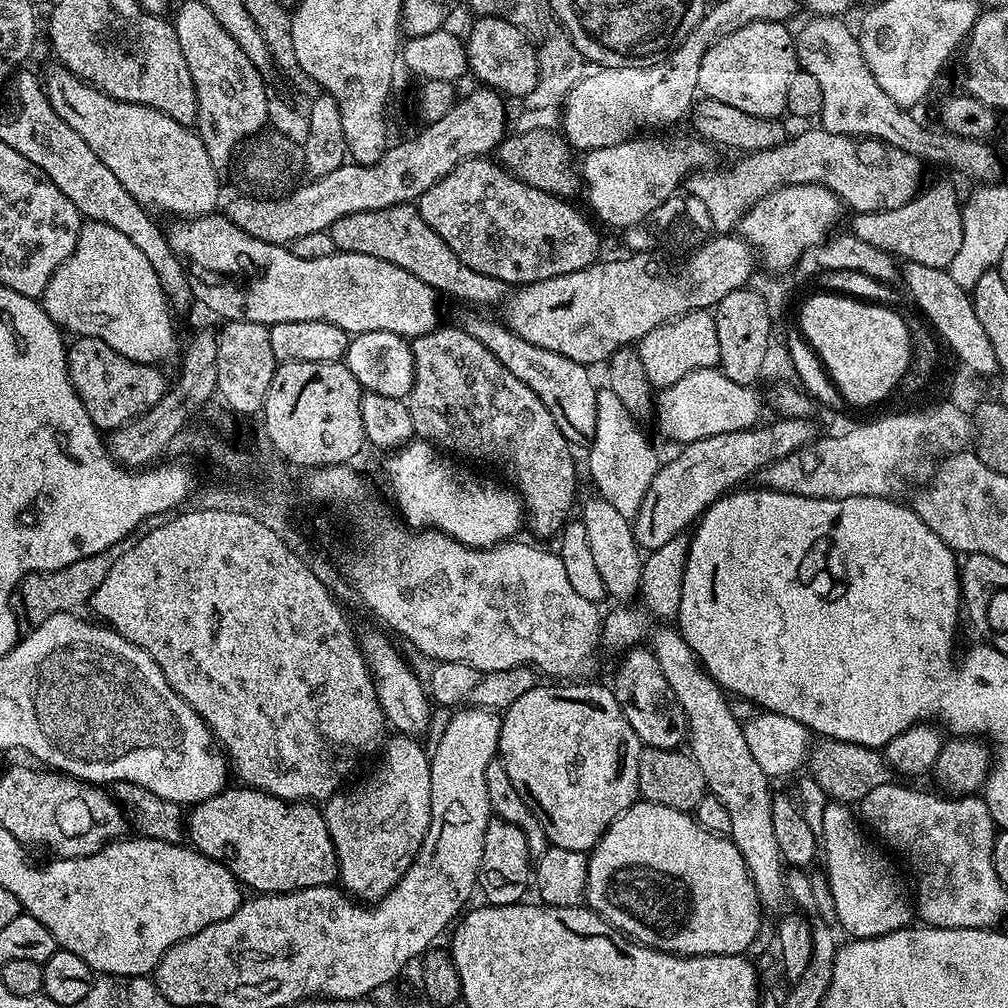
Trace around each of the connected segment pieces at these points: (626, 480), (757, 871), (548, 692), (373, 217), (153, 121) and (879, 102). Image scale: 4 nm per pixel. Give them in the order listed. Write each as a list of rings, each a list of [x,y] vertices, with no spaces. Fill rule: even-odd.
[[[607,386],[599,387],[595,396],[595,438],[588,446],[588,470],[599,492],[599,497],[610,502],[612,506],[629,520],[635,519],[638,509],[645,498],[645,492],[652,485],[660,465],[660,458],[653,448],[644,441],[635,419],[629,414],[618,394]]]
[[[664,626],[661,632],[651,633],[650,651],[654,658],[658,658],[658,666],[662,666],[662,674],[666,674],[666,682],[670,682],[674,698],[682,702],[692,744],[690,755],[702,770],[707,791],[719,798],[730,814],[730,838],[746,862],[746,870],[754,882],[760,903],[765,909],[776,908],[786,900],[786,865],[780,857],[778,837],[774,835],[774,789],[768,785],[771,784],[770,778],[762,766],[758,766],[754,754],[750,754],[744,724],[732,713],[724,689],[702,670],[696,653],[679,631],[668,627],[672,626]]]
[[[540,682],[535,688],[526,690],[526,694],[522,694],[522,698],[518,698],[518,702],[503,709],[500,716],[500,747],[498,749],[498,759],[506,766],[506,774],[510,774],[510,778],[514,782],[514,790],[518,790],[518,794],[522,794],[522,802],[526,802],[526,806],[530,806],[530,810],[534,810],[538,822],[542,822],[542,830],[546,830],[549,845],[562,850],[578,850],[585,854],[591,853],[592,847],[599,842],[604,831],[614,823],[621,812],[627,810],[631,804],[637,803],[640,790],[638,762],[642,751],[638,734],[634,734],[634,726],[630,726],[630,722],[626,722],[626,714],[622,714],[622,710],[618,706],[615,691],[611,687],[603,688],[600,684],[588,683],[592,682],[568,682],[563,686],[556,682]]]
[[[415,203],[395,204],[382,210],[355,212],[338,218],[330,229],[337,249],[354,254],[370,254],[370,258],[382,258],[410,274],[414,278],[422,278],[426,286],[437,292],[453,296],[456,300],[466,300],[470,304],[481,304],[488,308],[491,304],[503,305],[510,295],[510,286],[498,278],[490,278],[490,274],[482,274],[478,270],[470,270],[430,226],[422,218],[419,207]]]
[[[55,67],[42,80],[50,106],[54,106],[58,118],[70,130],[82,134],[86,146],[114,170],[118,182],[130,190],[135,200],[145,206],[156,204],[158,211],[176,216],[172,218],[207,216],[216,203],[221,203],[218,170],[210,162],[210,154],[199,135],[189,125],[174,122],[174,118],[150,106],[110,98],[85,84],[70,69]]]
[[[816,16],[794,36],[797,65],[814,74],[822,85],[822,110],[818,117],[822,127],[830,134],[880,140],[891,148],[914,154],[929,165],[949,164],[954,171],[980,180],[976,182],[981,185],[997,183],[1003,177],[1000,175],[1004,172],[1004,164],[991,148],[993,145],[983,140],[945,134],[935,127],[932,129],[919,124],[909,109],[894,102],[894,98],[882,90],[862,54],[857,33],[851,32],[844,22],[835,16]]]

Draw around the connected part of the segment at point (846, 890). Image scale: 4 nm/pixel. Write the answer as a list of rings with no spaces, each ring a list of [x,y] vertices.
[[[826,804],[822,830],[818,835],[822,841],[822,864],[824,860],[823,867],[828,876],[830,892],[834,896],[839,927],[845,928],[849,937],[873,940],[909,927],[914,920],[914,900],[909,885],[907,888],[900,881],[895,866],[888,861],[889,853],[883,847],[875,848],[868,841],[869,833],[854,812],[852,817],[852,812],[853,809],[847,804]]]

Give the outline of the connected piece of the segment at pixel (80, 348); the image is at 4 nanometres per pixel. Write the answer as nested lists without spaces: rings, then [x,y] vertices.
[[[82,336],[73,341],[68,344],[68,377],[72,379],[74,390],[78,398],[82,398],[82,406],[86,406],[86,414],[90,414],[96,428],[111,430],[121,428],[123,424],[129,424],[134,418],[146,414],[146,410],[153,408],[168,391],[169,381],[164,381],[163,374],[159,372],[161,369],[157,365],[134,362],[118,354],[118,350],[110,350],[106,342],[93,336]]]

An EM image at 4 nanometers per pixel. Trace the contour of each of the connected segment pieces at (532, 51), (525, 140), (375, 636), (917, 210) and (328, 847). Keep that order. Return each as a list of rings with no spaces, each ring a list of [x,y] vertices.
[[[481,16],[473,19],[472,29],[466,35],[467,47],[467,71],[473,76],[476,75],[481,85],[485,88],[492,88],[495,92],[505,97],[517,96],[523,98],[530,94],[538,82],[538,58],[537,45],[531,44],[529,33],[524,32],[518,26],[511,25],[500,17]]]
[[[530,130],[505,135],[500,141],[494,156],[503,168],[507,168],[517,180],[536,188],[540,192],[549,192],[552,196],[572,198],[582,188],[582,177],[577,165],[572,164],[573,149],[559,131]]]
[[[368,632],[359,637],[364,660],[372,675],[376,687],[376,697],[384,719],[389,725],[396,727],[395,731],[401,736],[420,738],[424,731],[432,724],[433,701],[430,699],[428,689],[418,677],[412,673],[412,668],[400,657],[400,652],[383,636],[385,633]]]
[[[940,180],[923,189],[906,206],[893,212],[861,212],[853,215],[851,235],[878,246],[890,255],[910,264],[947,268],[962,250],[964,226],[962,196],[948,180]]]
[[[225,787],[224,791],[206,798],[200,804],[191,805],[189,812],[192,813],[186,816],[186,840],[191,847],[206,858],[226,866],[245,889],[253,888],[251,891],[256,894],[317,888],[323,884],[331,885],[339,877],[334,842],[330,838],[323,811],[315,803],[283,800],[259,792],[257,788],[232,787]]]

